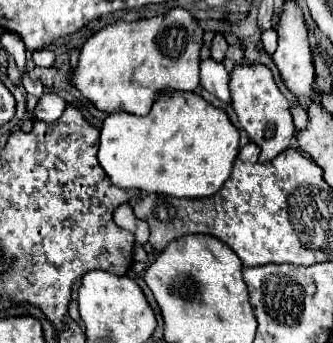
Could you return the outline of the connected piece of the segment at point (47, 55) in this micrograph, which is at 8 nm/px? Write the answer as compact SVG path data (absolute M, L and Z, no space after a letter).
M35 50L33 52L33 62L41 68L49 68L55 62L55 54L51 50Z

